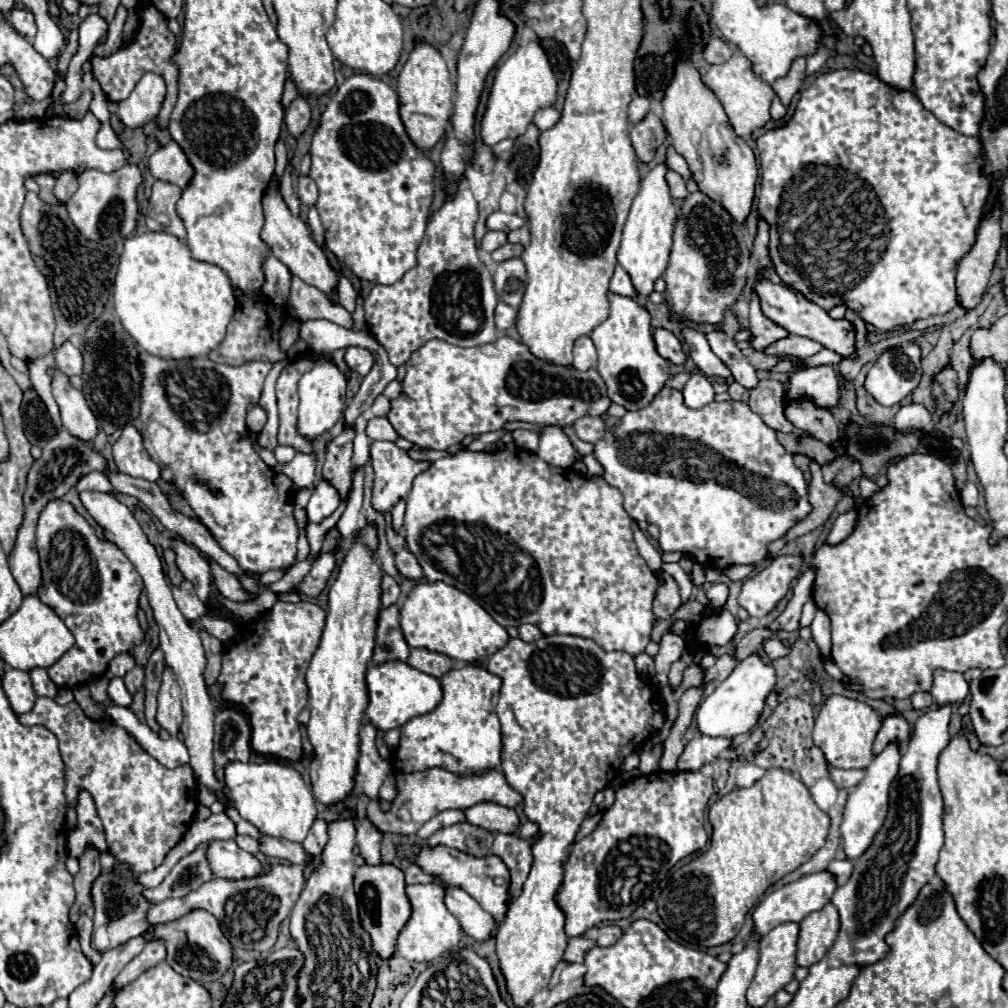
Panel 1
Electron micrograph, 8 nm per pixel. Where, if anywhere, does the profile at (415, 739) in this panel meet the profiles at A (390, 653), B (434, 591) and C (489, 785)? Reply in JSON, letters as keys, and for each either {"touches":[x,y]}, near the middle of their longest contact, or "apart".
{"A":"apart","B":{"touches":[471,663]},"C":{"touches":[447,770]}}

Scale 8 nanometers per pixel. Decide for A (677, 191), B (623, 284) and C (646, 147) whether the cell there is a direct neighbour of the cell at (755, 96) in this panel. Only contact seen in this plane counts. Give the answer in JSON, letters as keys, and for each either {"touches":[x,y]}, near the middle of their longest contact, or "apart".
{"A":"apart","B":"apart","C":"apart"}

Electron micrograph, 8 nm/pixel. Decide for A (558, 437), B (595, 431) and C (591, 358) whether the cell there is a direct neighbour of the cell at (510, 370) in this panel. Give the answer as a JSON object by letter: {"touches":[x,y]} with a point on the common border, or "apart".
{"A":{"touches":[550,424]},"B":{"touches":[584,416]},"C":{"touches":[582,370]}}

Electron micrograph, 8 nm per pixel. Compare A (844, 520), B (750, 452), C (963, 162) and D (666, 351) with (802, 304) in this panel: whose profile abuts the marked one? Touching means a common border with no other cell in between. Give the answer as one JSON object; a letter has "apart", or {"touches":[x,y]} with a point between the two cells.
{"A":"apart","B":"apart","C":{"touches":[811,301]},"D":"apart"}

